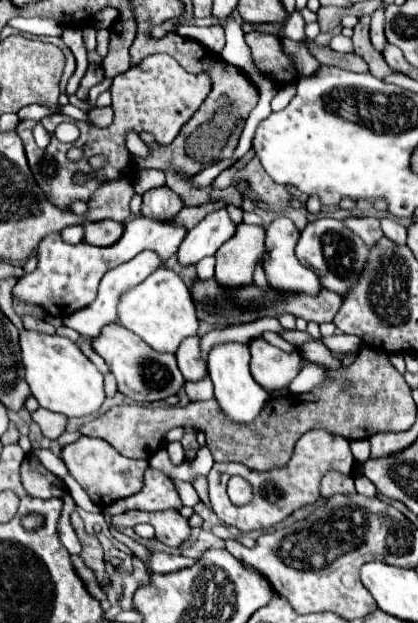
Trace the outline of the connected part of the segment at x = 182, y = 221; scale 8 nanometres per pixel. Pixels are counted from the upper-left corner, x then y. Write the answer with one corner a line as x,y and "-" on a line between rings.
222,200
204,204
204,206
198,206
198,208
186,208
186,206
184,206
184,208
176,214
176,218
172,218
172,224
184,226
186,230
190,230
190,228
194,228
202,218
206,218
210,212
214,212
214,210
218,210
218,208
224,208
224,206
226,206
226,204
224,204

